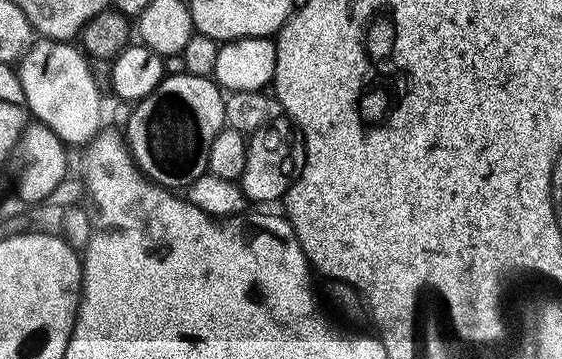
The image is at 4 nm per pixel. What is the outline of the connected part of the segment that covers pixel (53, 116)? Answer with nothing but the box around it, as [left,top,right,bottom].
[18,38,102,146]

